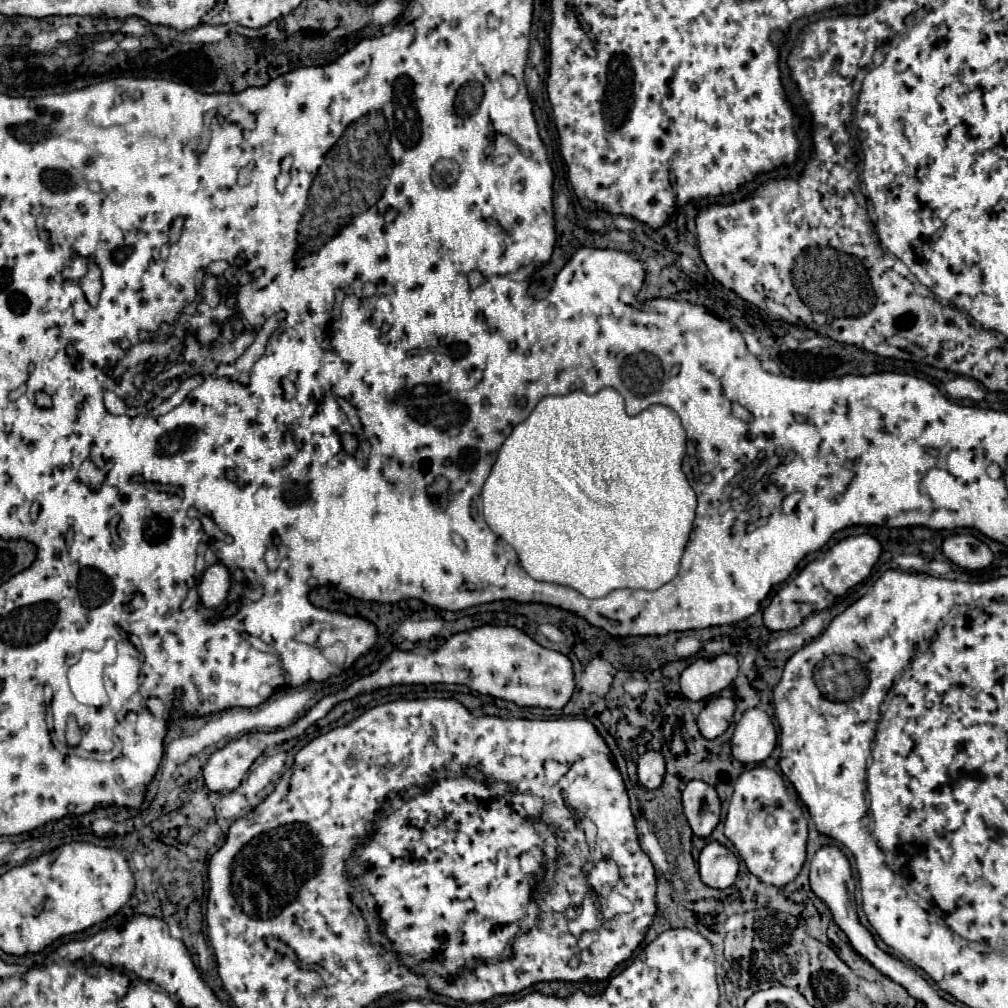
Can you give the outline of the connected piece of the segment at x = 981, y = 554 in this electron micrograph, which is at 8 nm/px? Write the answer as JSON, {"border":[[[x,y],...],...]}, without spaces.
{"border":[[[972,534],[948,536],[942,544],[942,552],[964,570],[980,570],[992,564],[992,550]]]}

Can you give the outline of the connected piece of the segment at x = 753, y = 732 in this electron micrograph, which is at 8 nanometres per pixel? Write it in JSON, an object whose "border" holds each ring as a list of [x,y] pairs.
{"border":[[[752,708],[742,714],[732,736],[732,756],[744,764],[764,762],[776,746],[776,730],[770,716]]]}

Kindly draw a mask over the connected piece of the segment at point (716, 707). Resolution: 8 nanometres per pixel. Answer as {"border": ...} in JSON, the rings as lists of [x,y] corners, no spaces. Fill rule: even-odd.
{"border":[[[718,696],[718,698],[708,700],[706,708],[698,716],[700,734],[708,740],[718,738],[720,734],[724,734],[728,730],[730,722],[732,722],[734,710],[736,710],[736,704],[734,704],[732,698]]]}

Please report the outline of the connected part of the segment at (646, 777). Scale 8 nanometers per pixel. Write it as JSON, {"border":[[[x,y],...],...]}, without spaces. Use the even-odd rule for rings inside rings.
{"border":[[[648,750],[640,756],[640,760],[638,760],[638,778],[648,790],[658,788],[662,784],[664,772],[666,772],[666,764],[664,764],[664,758],[662,758],[660,752]]]}

